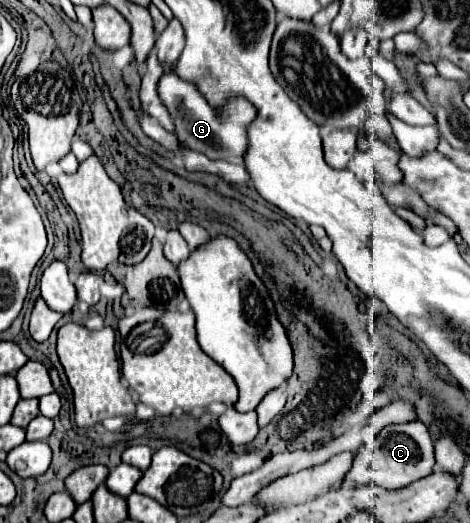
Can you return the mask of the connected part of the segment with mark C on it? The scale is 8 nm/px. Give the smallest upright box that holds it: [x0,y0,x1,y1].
[345,421,435,489]

